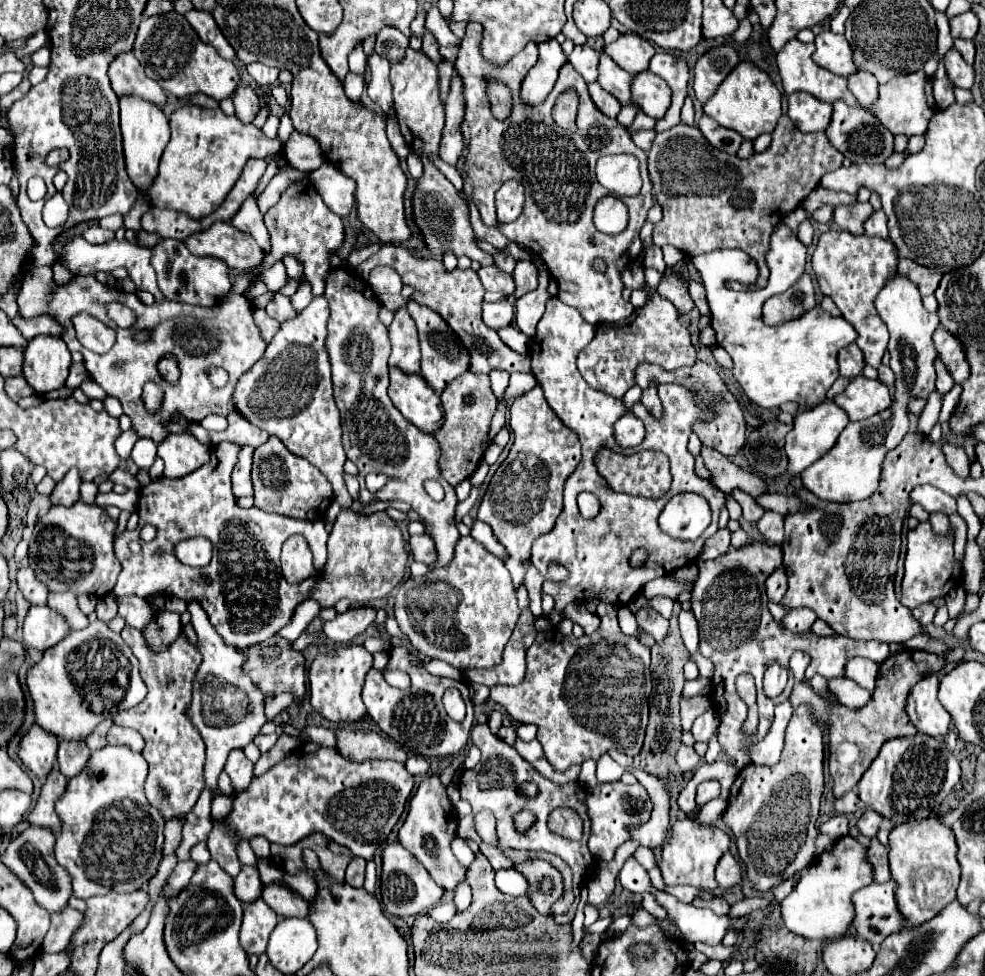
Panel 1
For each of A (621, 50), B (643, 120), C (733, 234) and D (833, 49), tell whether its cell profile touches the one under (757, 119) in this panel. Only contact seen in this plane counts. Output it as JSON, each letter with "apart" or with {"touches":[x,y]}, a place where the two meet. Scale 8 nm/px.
{"A":"apart","B":"apart","C":{"touches":[776,123]},"D":"apart"}

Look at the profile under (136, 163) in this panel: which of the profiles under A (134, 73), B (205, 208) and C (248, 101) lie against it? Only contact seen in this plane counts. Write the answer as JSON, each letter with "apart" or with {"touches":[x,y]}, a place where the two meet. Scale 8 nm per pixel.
{"A":{"touches":[144,100]},"B":{"touches":[161,154]},"C":"apart"}

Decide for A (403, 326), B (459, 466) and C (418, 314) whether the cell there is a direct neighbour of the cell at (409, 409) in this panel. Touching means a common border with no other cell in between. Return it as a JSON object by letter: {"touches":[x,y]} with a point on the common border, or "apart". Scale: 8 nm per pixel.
{"A":{"touches":[404,372]},"B":{"touches":[443,413]},"C":{"touches":[429,384]}}

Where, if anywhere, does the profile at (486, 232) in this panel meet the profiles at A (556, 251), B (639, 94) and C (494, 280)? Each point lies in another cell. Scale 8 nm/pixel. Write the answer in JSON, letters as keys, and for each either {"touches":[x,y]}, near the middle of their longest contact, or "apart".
{"A":{"touches":[482,219]},"B":"apart","C":"apart"}

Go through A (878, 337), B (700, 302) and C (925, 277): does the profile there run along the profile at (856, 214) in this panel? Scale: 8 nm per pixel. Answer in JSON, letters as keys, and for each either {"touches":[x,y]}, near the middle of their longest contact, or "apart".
{"A":{"touches":[848,232]},"B":"apart","C":"apart"}

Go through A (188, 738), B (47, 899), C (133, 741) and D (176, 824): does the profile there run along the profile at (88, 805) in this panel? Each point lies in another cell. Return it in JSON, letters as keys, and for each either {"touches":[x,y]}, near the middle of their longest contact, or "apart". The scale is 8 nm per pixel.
{"A":{"touches":[144,789]},"B":{"touches":[62,865]},"C":{"touches":[125,747]},"D":{"touches":[164,837]}}

